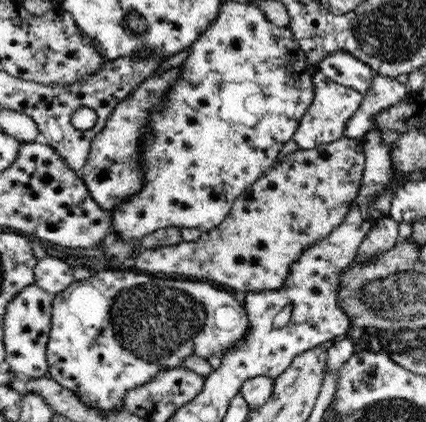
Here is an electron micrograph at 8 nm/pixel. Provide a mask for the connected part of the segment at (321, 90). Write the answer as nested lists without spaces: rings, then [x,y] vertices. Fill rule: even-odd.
[[[320,68],[313,74],[312,81],[315,98],[313,98],[311,106],[307,108],[307,112],[302,116],[299,126],[292,136],[301,150],[311,150],[311,148],[317,148],[321,144],[335,142],[335,140],[345,137],[347,120],[357,112],[357,108],[361,106],[365,99],[365,95],[355,88],[348,88],[328,79]]]

